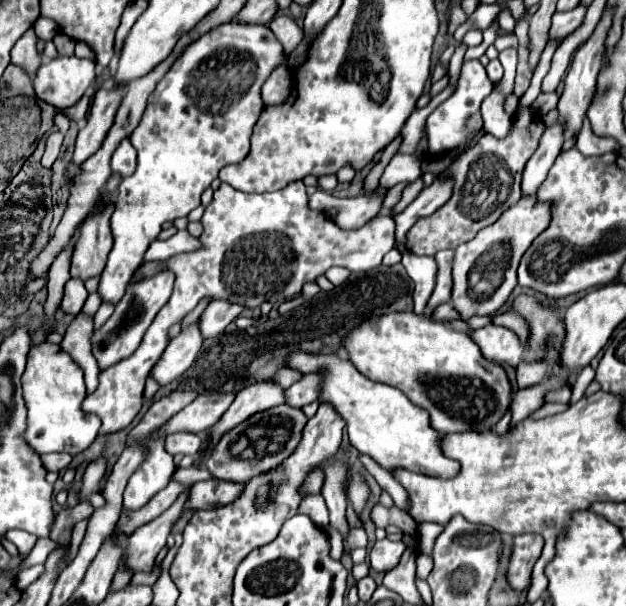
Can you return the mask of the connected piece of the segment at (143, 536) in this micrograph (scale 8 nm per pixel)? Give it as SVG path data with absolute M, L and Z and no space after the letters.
M191 485L185 489L185 493L181 493L181 497L177 497L177 503L173 503L161 517L145 523L129 537L127 563L133 571L149 571L153 567L157 553L165 547L173 525L181 517L185 501L189 499L189 491L191 491Z

